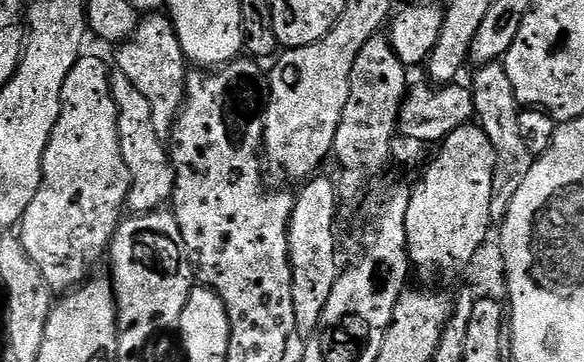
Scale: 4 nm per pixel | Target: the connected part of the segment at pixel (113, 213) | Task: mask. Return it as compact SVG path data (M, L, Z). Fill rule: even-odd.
M82 56L62 84L60 115L46 144L40 186L18 223L18 237L26 256L42 272L53 292L67 292L89 277L88 265L109 253L128 200L128 171L118 144L118 108L112 95L110 66L100 58Z

